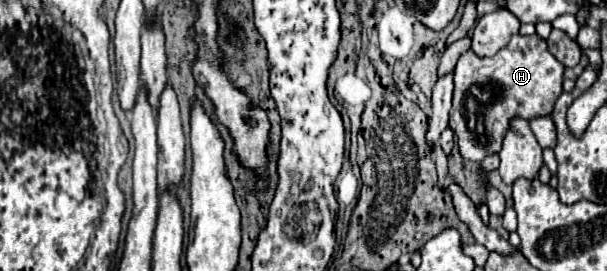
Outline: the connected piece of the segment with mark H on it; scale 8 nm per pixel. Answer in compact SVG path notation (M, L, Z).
M538 34L512 36L510 42L490 58L478 58L470 50L464 52L454 68L454 102L452 102L452 110L450 110L450 128L456 134L462 158L480 162L490 154L498 154L502 148L504 134L510 128L512 118L524 118L530 122L538 116L552 114L556 98L564 92L562 90L564 70L566 70L566 66L548 52L546 40L540 38Z

